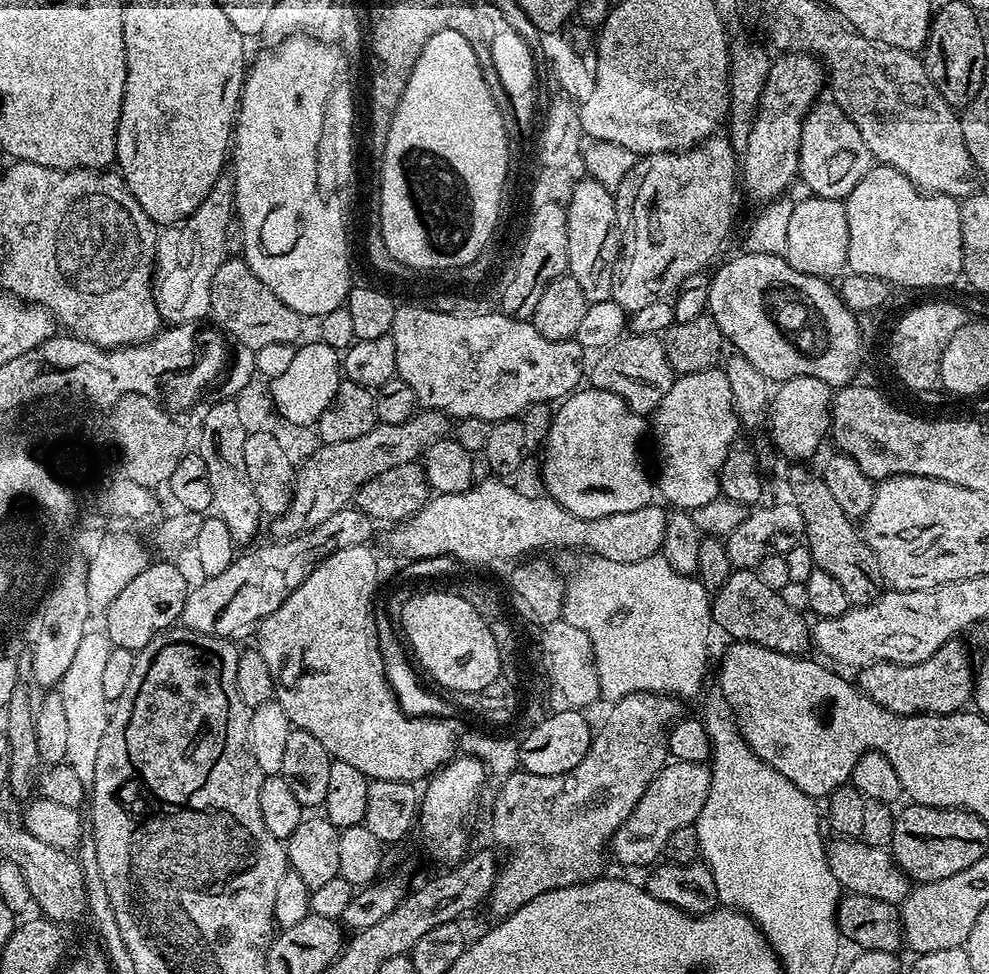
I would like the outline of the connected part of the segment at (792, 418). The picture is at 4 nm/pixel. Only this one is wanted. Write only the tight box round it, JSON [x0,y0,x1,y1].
[769,376,832,462]

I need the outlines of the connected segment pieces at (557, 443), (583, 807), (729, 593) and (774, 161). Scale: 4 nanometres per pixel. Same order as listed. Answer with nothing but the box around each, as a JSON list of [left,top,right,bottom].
[[542,387,654,520],[486,692,682,921],[711,568,810,656],[742,51,826,202]]

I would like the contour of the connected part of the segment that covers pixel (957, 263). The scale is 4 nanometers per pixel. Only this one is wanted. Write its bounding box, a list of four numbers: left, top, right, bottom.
[844,163,962,288]

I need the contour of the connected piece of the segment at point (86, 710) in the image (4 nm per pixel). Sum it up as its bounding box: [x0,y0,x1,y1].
[56,629,112,792]

